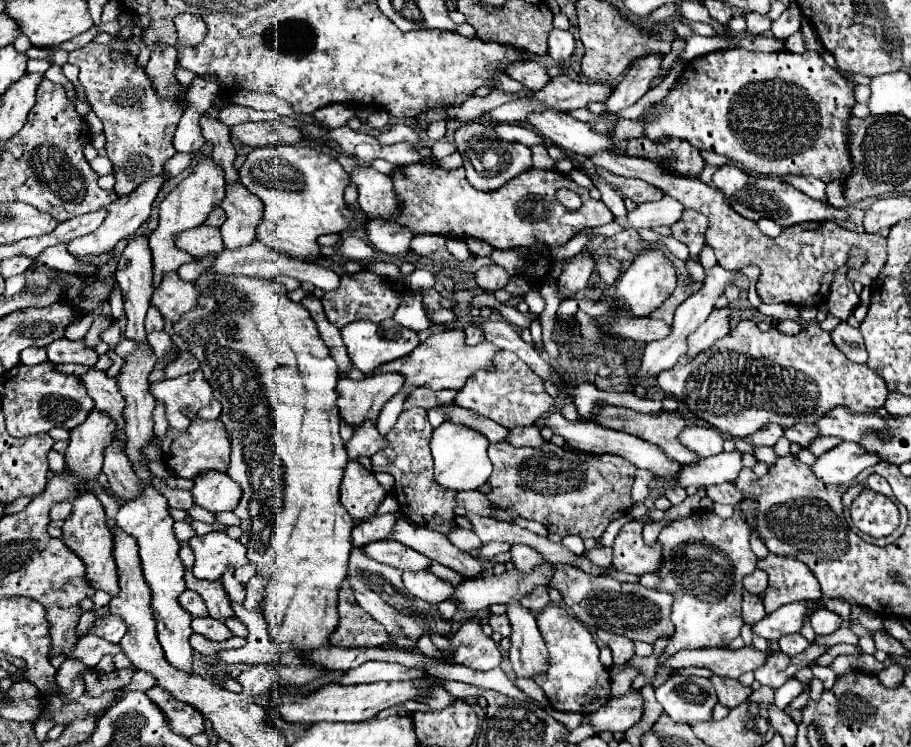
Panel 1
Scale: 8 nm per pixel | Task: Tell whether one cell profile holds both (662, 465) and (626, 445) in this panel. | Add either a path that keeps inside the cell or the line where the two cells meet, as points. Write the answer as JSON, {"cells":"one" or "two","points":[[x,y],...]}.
{"cells":"one","points":[[644,455]]}

